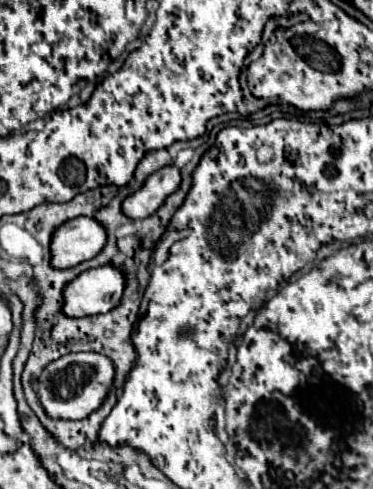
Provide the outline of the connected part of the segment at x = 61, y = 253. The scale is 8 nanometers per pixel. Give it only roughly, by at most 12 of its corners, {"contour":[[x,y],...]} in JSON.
{"contour":[[73,218],[51,234],[51,268],[97,256],[105,230]]}

